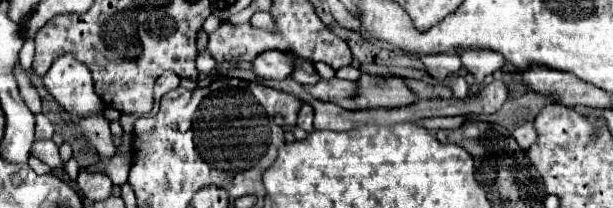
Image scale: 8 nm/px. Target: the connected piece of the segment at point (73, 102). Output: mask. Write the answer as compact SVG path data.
M63 54L53 62L43 76L43 86L69 114L93 116L103 110L103 102L93 90L91 72L85 64L75 62L71 54Z

